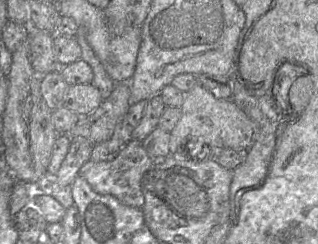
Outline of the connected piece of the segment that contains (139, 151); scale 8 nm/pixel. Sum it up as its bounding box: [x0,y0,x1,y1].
[79,139,155,209]

